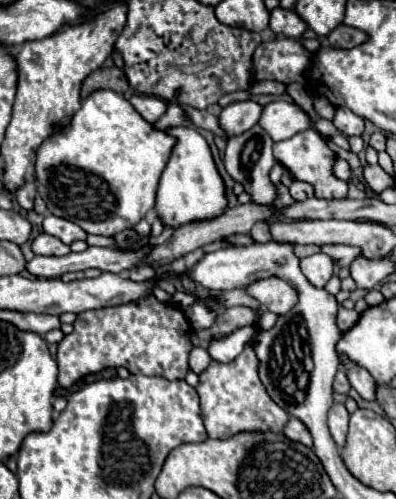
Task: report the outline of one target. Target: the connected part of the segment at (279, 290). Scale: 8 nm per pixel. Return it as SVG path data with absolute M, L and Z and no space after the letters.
M271 276L249 284L247 294L257 298L261 306L275 314L287 314L297 304L297 292L281 278Z

